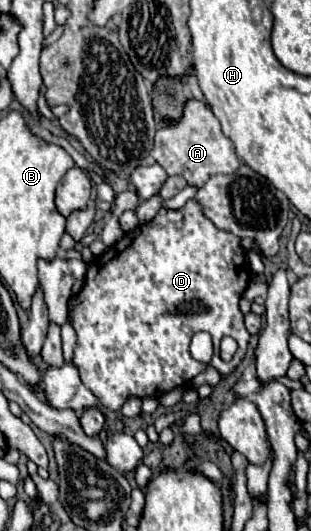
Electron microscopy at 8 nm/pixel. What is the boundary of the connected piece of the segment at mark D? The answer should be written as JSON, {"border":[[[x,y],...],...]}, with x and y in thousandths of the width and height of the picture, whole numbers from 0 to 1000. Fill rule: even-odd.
{"border":[[[608,377],[576,395],[518,392],[486,418],[402,441],[370,463],[344,467],[338,478],[312,482],[286,497],[267,546],[228,591],[235,618],[248,625],[235,678],[254,693],[267,723],[312,746],[325,765],[389,772],[395,757],[421,746],[511,750],[569,727],[601,727],[666,693],[666,685],[633,682],[608,663],[608,644],[633,625],[672,625],[685,633],[691,667],[678,689],[691,689],[717,708],[756,697],[756,689],[781,678],[807,637],[768,584],[775,554],[801,535],[801,497],[788,493],[768,456],[775,452],[743,444],[743,437],[691,429],[678,414],[646,403],[640,384]],[[723,633],[743,633],[768,648],[736,682],[723,682],[704,667],[704,652]]]}

